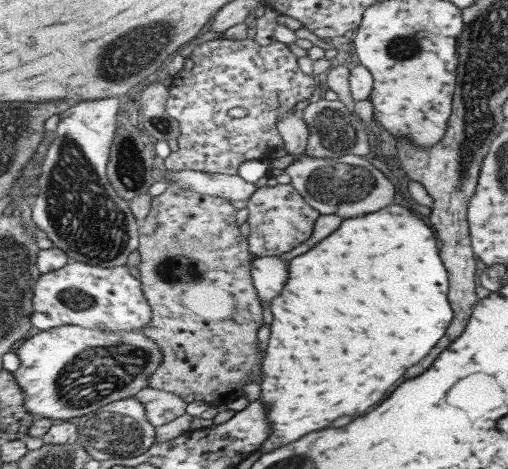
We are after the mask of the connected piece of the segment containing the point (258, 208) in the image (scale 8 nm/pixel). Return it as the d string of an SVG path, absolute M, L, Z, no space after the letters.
M292 184L258 189L252 199L248 199L246 207L249 211L249 245L256 258L284 255L308 241L321 214Z

